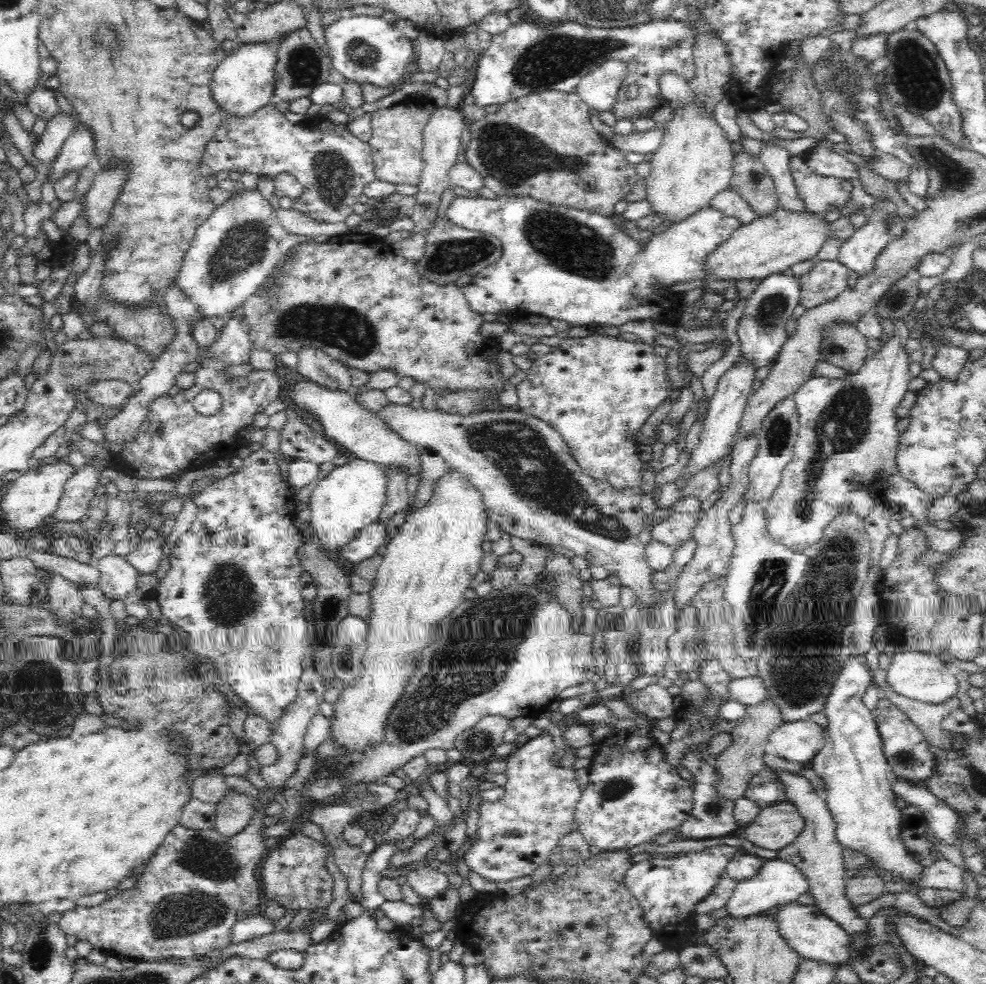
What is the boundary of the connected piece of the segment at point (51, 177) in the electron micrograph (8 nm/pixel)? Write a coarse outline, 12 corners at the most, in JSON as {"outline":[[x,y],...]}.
{"outline":[[83,123],[64,142],[48,181],[86,167],[95,155],[94,134]]}

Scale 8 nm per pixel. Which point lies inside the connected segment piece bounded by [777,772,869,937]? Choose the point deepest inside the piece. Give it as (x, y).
(817, 853)

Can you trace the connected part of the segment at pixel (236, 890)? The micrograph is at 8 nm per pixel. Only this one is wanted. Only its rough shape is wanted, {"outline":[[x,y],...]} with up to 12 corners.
{"outline":[[310,653],[234,836],[176,825],[132,888],[59,927],[135,962],[229,947],[261,904],[266,810],[328,688]]}

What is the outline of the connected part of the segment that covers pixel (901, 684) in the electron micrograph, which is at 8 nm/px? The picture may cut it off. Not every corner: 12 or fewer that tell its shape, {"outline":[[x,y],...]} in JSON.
{"outline":[[899,649],[890,687],[931,706],[955,701],[955,669],[930,654]]}

